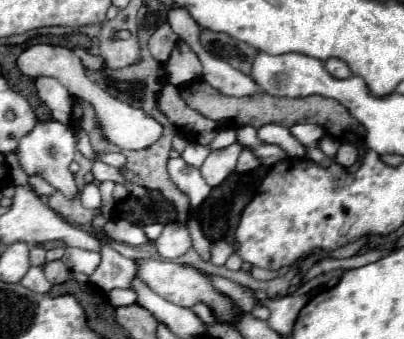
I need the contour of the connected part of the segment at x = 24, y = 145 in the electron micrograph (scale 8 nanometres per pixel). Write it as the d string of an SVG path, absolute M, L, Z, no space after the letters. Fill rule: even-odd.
M49 120L49 122L37 122L35 130L21 138L17 156L21 158L21 166L25 168L27 174L33 172L33 174L43 176L53 188L61 190L67 198L73 198L77 194L77 186L75 186L75 180L73 180L73 174L69 172L69 164L73 162L75 150L77 150L77 146L75 146L73 130L65 124L61 124L61 122ZM27 158L33 158L33 166Z

